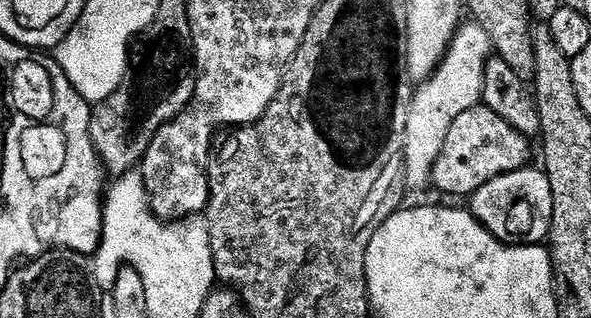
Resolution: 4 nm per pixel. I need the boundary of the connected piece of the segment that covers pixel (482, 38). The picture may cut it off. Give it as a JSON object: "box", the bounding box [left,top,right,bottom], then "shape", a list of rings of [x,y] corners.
{"box":[403,23,493,189],"shape":[[[478,23],[467,24],[460,24],[438,69],[414,90],[411,99],[403,152],[403,173],[405,181],[407,177],[408,183],[415,189],[423,189],[432,184],[431,172],[437,157],[441,155],[441,147],[445,147],[445,135],[449,135],[453,119],[457,119],[461,111],[469,111],[474,105],[480,104],[483,99],[483,76],[493,53],[491,40]]]}

